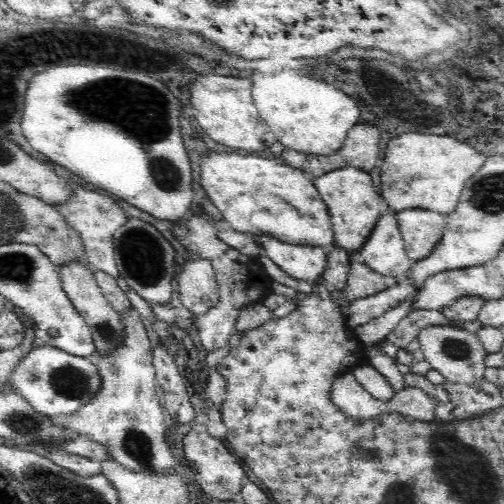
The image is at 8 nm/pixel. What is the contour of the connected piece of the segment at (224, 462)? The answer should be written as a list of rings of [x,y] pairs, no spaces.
[[[194,424],[192,430],[183,439],[183,453],[188,461],[188,466],[201,489],[208,496],[218,500],[230,500],[240,495],[246,474],[244,468],[236,462],[230,450],[220,441],[212,438],[204,424]]]

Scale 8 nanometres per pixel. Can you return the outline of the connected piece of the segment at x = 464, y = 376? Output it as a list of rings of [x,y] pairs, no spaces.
[[[450,325],[427,326],[417,338],[421,344],[424,358],[434,370],[447,376],[447,382],[474,383],[485,378],[487,352],[478,337],[469,330],[459,329]]]

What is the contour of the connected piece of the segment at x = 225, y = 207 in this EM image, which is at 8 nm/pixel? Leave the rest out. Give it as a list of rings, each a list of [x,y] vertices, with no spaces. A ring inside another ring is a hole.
[[[210,152],[201,160],[202,188],[234,230],[250,236],[274,237],[292,245],[322,247],[327,253],[335,247],[329,208],[304,171],[284,165],[277,158],[242,156],[234,152]],[[260,210],[272,212],[278,222],[254,226],[250,222],[252,214]],[[292,216],[300,216],[300,220],[294,220]]]

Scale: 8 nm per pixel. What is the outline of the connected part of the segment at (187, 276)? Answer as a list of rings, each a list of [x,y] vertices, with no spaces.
[[[189,260],[177,280],[182,304],[195,316],[208,313],[220,302],[219,283],[210,262]]]

